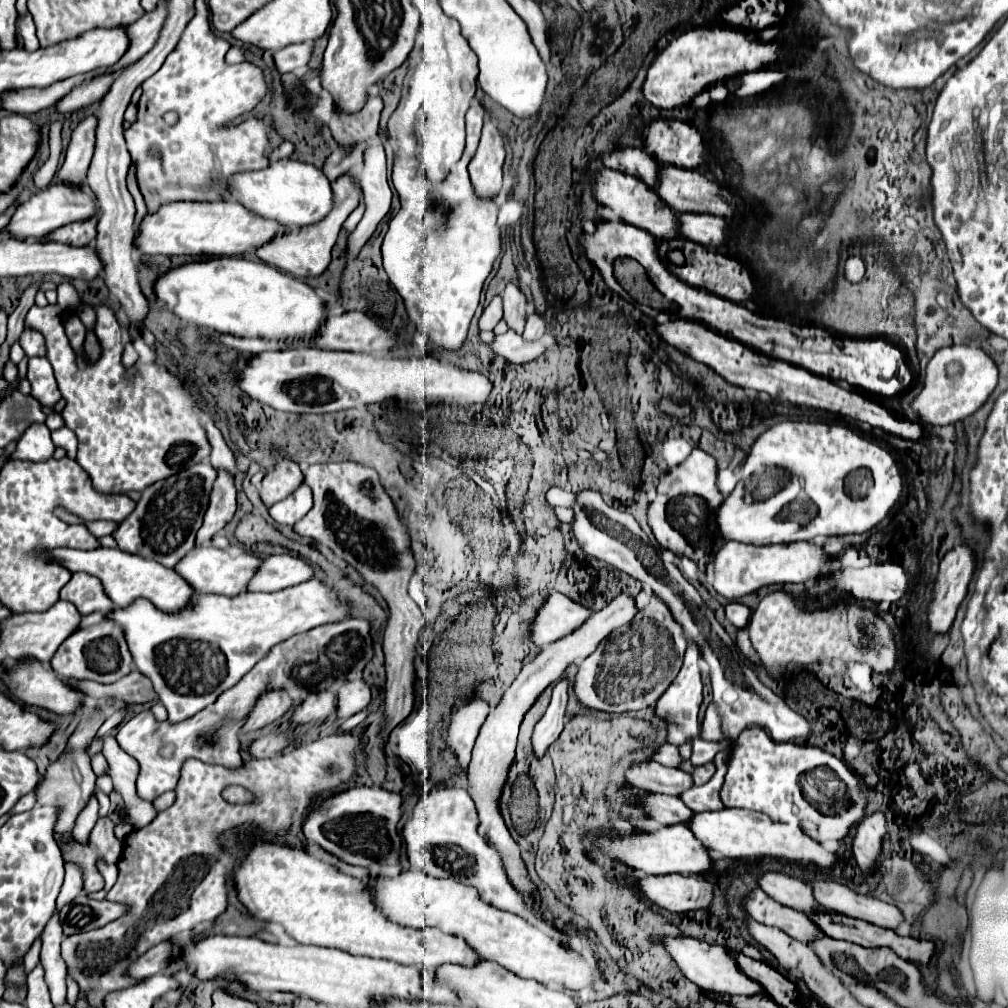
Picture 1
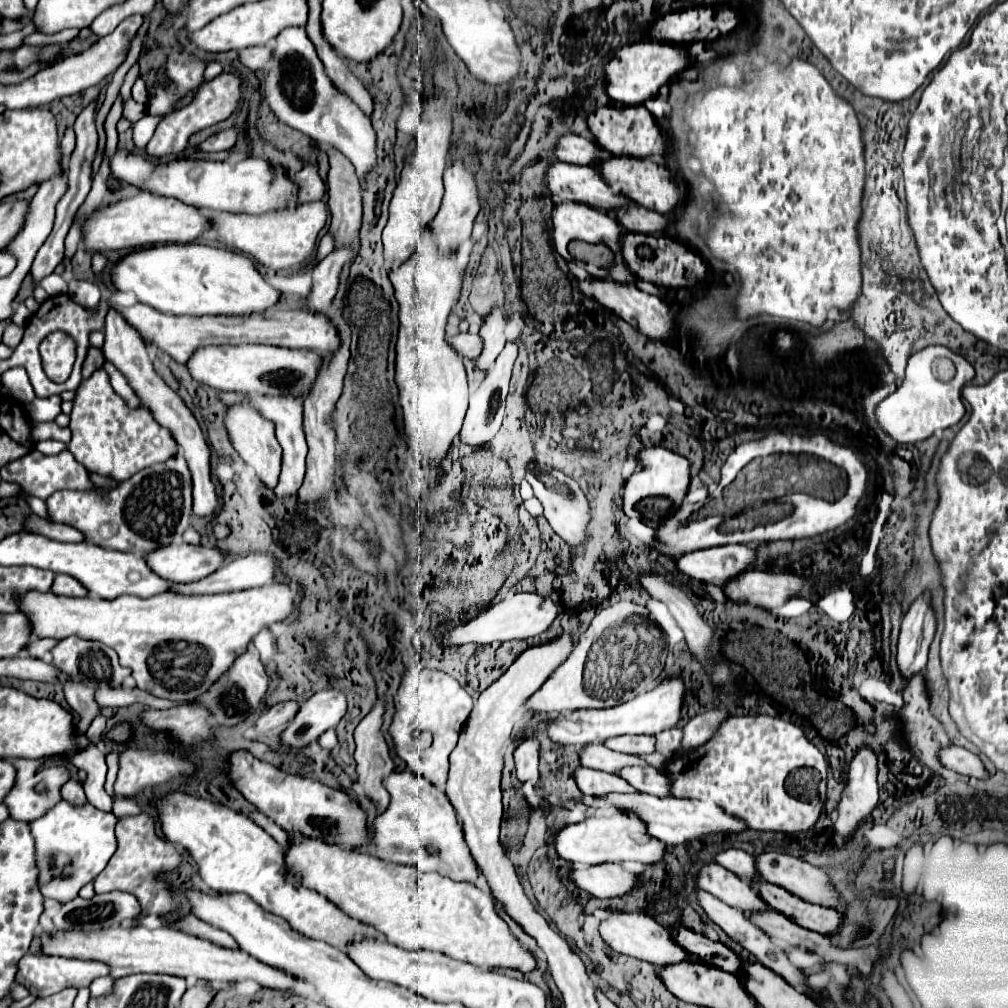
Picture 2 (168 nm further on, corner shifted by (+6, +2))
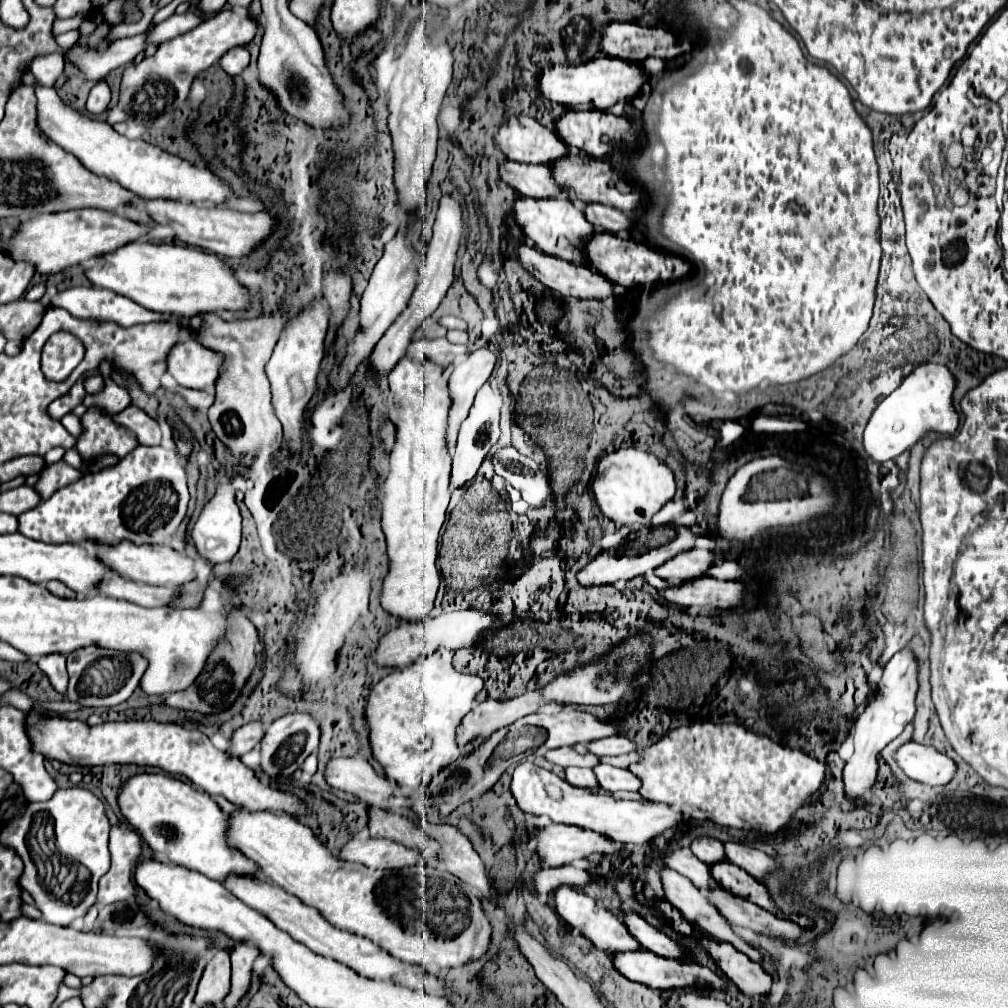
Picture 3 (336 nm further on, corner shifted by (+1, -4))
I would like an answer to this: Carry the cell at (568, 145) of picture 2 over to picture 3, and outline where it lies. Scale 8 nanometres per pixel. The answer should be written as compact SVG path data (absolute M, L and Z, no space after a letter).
M509 115L507 121L497 127L495 143L507 159L519 163L545 165L567 153L567 145L555 135L555 131L539 125L527 115Z

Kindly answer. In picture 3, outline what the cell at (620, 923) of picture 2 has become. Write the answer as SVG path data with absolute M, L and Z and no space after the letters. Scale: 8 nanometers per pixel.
M561 885L553 897L553 909L567 925L579 929L585 939L589 939L595 947L599 947L603 951L627 951L631 947L639 947L639 943L635 943L635 939L631 939L631 933L627 931L627 927L623 927L623 923L619 923L619 917L613 911L601 907L595 899L591 899L577 887Z

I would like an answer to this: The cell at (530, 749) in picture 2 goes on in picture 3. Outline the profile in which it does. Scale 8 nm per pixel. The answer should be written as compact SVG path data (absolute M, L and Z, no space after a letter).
M529 761L515 767L511 793L523 813L533 813L537 817L547 815L553 823L591 829L599 835L605 835L607 839L615 839L617 843L645 845L647 841L661 835L665 829L677 827L677 823L683 821L683 815L679 815L679 811L675 811L673 807L667 807L663 803L651 803L639 793L609 793L601 787L573 787L565 779L559 779L551 771L545 771Z

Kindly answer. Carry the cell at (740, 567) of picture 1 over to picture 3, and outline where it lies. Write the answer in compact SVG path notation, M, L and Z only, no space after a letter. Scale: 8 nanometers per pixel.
M703 537L701 545L683 551L655 569L655 575L669 583L683 583L683 579L703 577L713 565L713 541Z

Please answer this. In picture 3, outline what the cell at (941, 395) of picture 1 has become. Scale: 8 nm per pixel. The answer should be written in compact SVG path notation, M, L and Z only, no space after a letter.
M923 363L915 367L903 379L903 383L875 407L863 433L863 447L867 457L875 463L897 459L903 451L915 445L915 441L919 441L927 431L953 435L959 427L959 413L953 409L951 403L953 389L955 379L947 367L933 363Z

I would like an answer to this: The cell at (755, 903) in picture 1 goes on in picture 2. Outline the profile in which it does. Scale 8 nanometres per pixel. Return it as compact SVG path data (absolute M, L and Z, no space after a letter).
M708 863L698 873L698 887L712 893L720 901L724 901L730 907L736 907L744 913L754 911L772 911L766 901L762 901L760 893L752 887L752 883L746 883L728 869L722 869L718 863Z

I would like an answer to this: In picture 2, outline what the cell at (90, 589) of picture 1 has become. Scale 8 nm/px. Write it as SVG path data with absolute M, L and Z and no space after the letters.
M56 575L54 585L52 585L52 593L64 595L64 597L86 597L88 595L84 585L80 585L80 581L70 575Z

